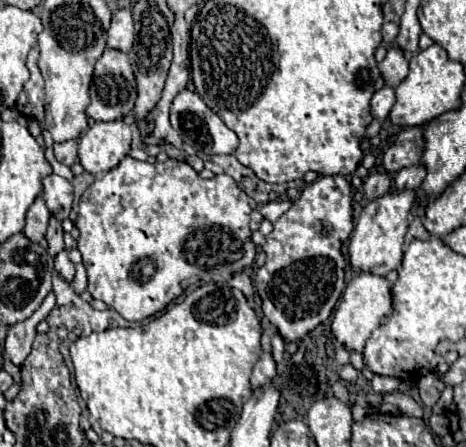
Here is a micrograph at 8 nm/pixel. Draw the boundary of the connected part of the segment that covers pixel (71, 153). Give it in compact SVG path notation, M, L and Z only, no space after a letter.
M64 140L54 144L54 156L66 166L72 166L78 158L78 142L76 140Z

